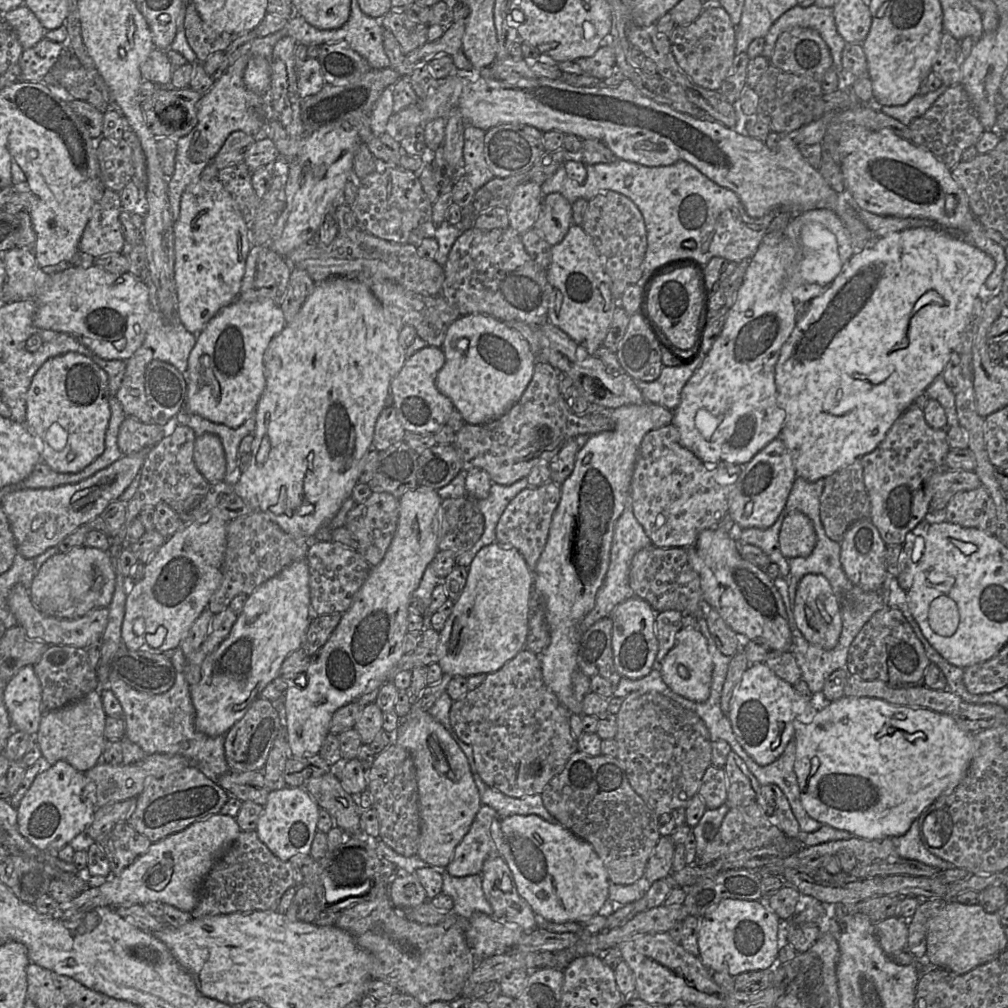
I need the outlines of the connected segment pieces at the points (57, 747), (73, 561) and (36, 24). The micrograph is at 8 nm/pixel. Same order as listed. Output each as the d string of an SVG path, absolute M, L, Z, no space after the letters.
M97 690L91 691L78 701L43 714L36 734L42 756L51 765L64 760L78 771L86 772L98 763L102 755L106 741L105 720L101 692Z
M80 546L66 553L57 553L40 567L29 593L35 608L42 614L59 619L77 619L98 608L108 608L115 590L114 561L108 551Z
M25 4L3 13L2 19L14 29L24 50L44 38L44 27Z

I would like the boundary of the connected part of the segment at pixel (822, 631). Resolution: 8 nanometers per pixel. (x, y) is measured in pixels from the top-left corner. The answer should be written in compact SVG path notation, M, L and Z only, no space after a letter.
M809 573L801 579L796 591L793 615L797 627L810 643L825 650L831 650L837 645L842 631L841 601L825 576Z

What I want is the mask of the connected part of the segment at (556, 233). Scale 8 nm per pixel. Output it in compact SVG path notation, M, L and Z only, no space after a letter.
M550 193L543 197L534 229L551 246L564 239L572 224L572 205L565 197L560 193Z

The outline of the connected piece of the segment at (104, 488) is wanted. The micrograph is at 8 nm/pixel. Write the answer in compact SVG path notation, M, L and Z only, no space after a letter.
M147 450L122 455L108 467L76 484L51 489L22 489L5 495L1 507L10 523L17 551L24 558L35 559L49 548L57 546L82 525L100 516L111 502L119 500L139 474L146 454Z

